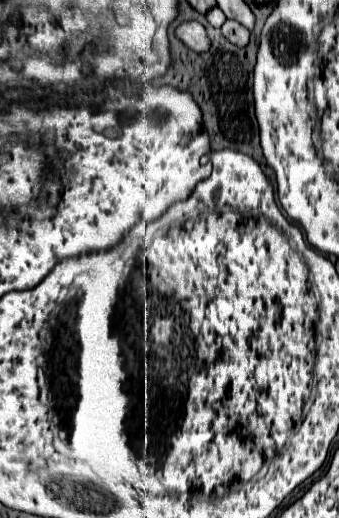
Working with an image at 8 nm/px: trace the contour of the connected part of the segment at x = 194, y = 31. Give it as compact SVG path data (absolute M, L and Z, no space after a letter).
M189 20L189 22L181 22L177 28L175 28L175 38L179 38L185 46L189 46L191 50L195 52L205 52L209 48L209 38L207 38L207 32L205 28L195 22L195 20Z

